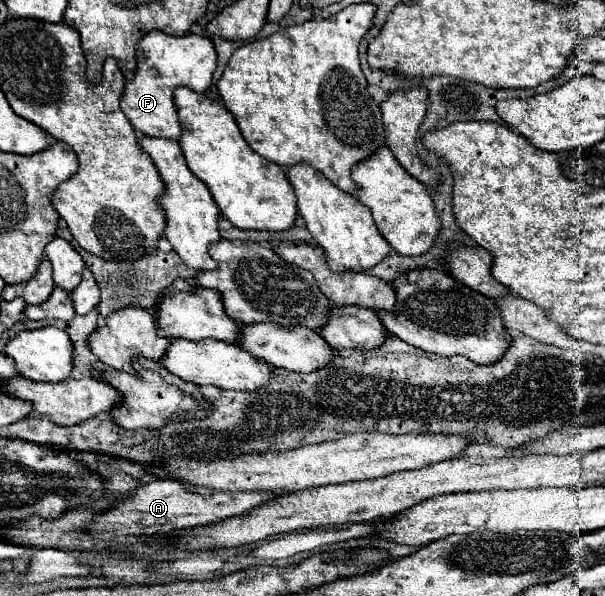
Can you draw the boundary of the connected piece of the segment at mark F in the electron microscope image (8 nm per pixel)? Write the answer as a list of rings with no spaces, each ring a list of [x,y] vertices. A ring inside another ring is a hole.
[[[150,30],[138,40],[136,66],[136,74],[130,82],[126,82],[120,98],[122,112],[140,134],[176,140],[182,128],[174,106],[174,88],[188,86],[196,92],[206,92],[212,82],[212,72],[216,70],[216,50],[212,40],[198,34],[170,36],[160,30]]]

